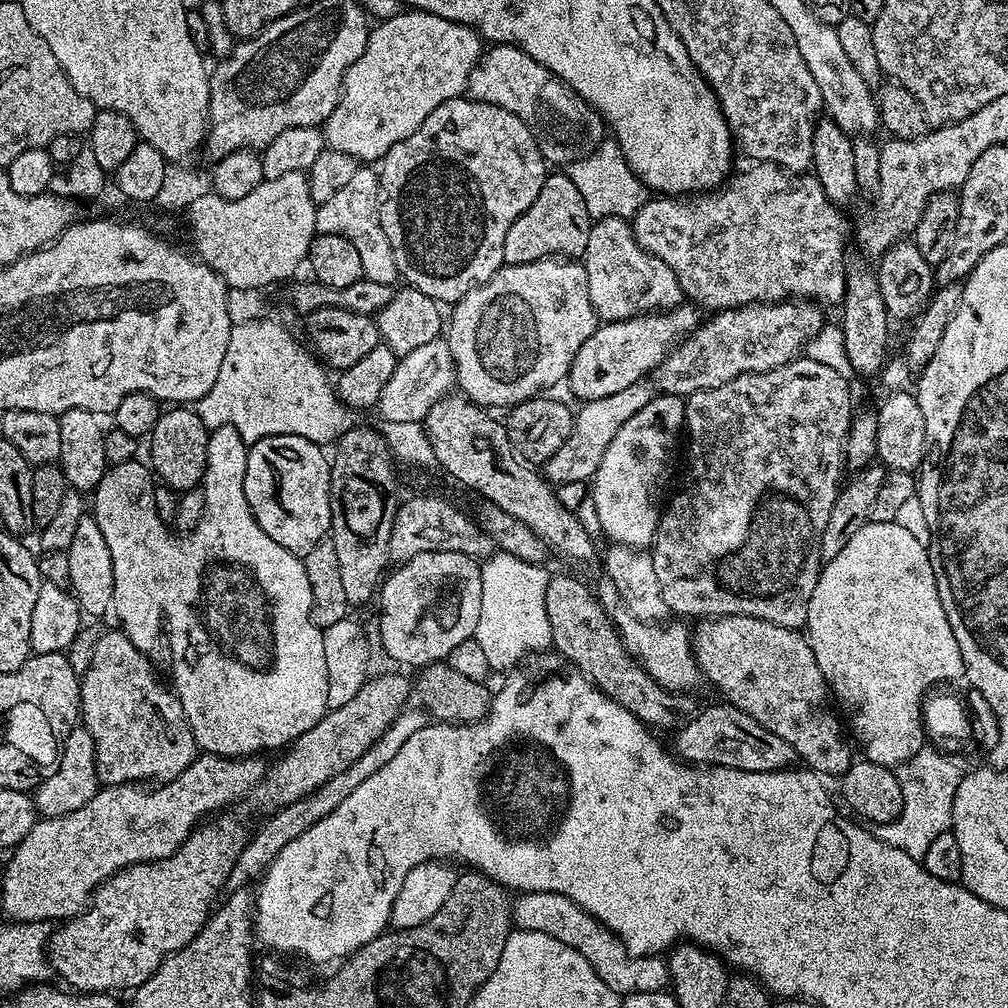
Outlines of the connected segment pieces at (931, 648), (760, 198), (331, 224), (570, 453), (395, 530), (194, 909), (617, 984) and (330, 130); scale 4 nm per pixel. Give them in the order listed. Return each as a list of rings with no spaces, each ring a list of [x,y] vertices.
[[[866,523],[846,546],[842,546],[842,551],[838,553],[838,558],[827,561],[821,567],[820,577],[814,586],[814,594],[810,598],[808,607],[808,622],[806,625],[806,639],[808,645],[814,650],[814,658],[818,662],[818,670],[822,670],[824,680],[827,682],[831,695],[840,699],[842,707],[848,711],[848,720],[852,723],[852,728],[856,731],[856,736],[860,739],[860,744],[864,747],[863,759],[881,764],[887,768],[895,769],[897,766],[906,763],[918,750],[925,747],[926,733],[921,719],[921,705],[926,693],[931,689],[931,684],[936,684],[939,680],[956,680],[964,676],[964,663],[962,662],[961,650],[958,649],[957,638],[954,630],[946,618],[946,613],[941,611],[940,604],[937,604],[936,589],[933,588],[932,572],[928,569],[928,561],[924,558],[924,552],[920,551],[921,542],[918,537],[904,530],[902,526],[893,523],[875,524]]]
[[[756,162],[751,166],[753,168],[746,169],[744,174],[733,182],[732,188],[721,187],[711,194],[701,195],[697,199],[700,201],[693,208],[687,208],[684,202],[676,198],[649,199],[636,211],[635,216],[631,217],[632,237],[638,242],[638,246],[642,246],[642,250],[654,254],[654,258],[662,258],[662,262],[666,262],[666,266],[674,270],[685,297],[693,305],[704,310],[707,308],[712,308],[711,310],[745,308],[748,304],[775,304],[793,298],[819,302],[824,306],[839,305],[848,290],[849,278],[849,273],[844,272],[844,216],[836,209],[839,207],[826,196],[826,190],[822,188],[820,179],[815,174],[793,174],[771,163]]]
[[[357,167],[354,178],[330,202],[319,205],[318,228],[323,234],[344,236],[358,250],[362,258],[362,270],[365,280],[395,285],[401,279],[398,266],[394,262],[394,250],[390,246],[390,238],[386,238],[386,230],[380,225],[380,206],[382,189],[380,173],[375,167]]]
[[[641,382],[634,386],[626,386],[626,390],[618,390],[618,394],[610,394],[610,398],[598,398],[581,403],[580,412],[578,408],[572,421],[570,438],[566,438],[566,442],[562,442],[562,446],[558,446],[555,454],[542,465],[543,475],[548,483],[559,486],[566,482],[591,481],[614,434],[618,434],[618,430],[622,430],[622,426],[630,422],[630,418],[634,418],[638,410],[649,404],[653,395],[653,389],[647,383]]]
[[[412,496],[405,504],[404,501],[397,503],[394,526],[390,530],[389,561],[403,562],[423,552],[457,552],[473,558],[487,558],[493,555],[492,540],[469,513],[468,516],[458,505],[451,504],[444,496]]]
[[[216,814],[205,819],[174,854],[161,860],[147,860],[145,864],[129,864],[122,871],[115,872],[92,893],[84,911],[63,921],[57,927],[60,929],[49,935],[46,959],[51,971],[57,972],[69,989],[111,993],[116,990],[112,988],[140,988],[167,956],[182,950],[182,946],[189,944],[204,929],[217,903],[220,887],[231,878],[240,855],[245,855],[250,839],[250,828],[238,817],[224,815],[228,814]]]
[[[521,892],[512,900],[512,922],[517,929],[525,932],[550,934],[566,946],[578,950],[586,962],[618,994],[630,992],[658,992],[669,987],[668,965],[659,955],[632,956],[614,933],[602,922],[598,922],[573,900],[553,892]]]
[[[401,10],[396,13],[394,18],[379,21],[368,33],[366,50],[362,54],[362,58],[358,58],[358,62],[354,62],[354,66],[350,66],[346,70],[344,81],[340,87],[338,106],[334,108],[330,118],[325,120],[322,125],[325,145],[334,150],[342,150],[342,154],[350,154],[357,162],[379,162],[383,160],[384,155],[390,150],[390,146],[402,142],[402,138],[410,138],[410,134],[414,134],[414,130],[418,130],[418,126],[422,126],[422,122],[426,122],[428,115],[434,110],[438,110],[438,106],[442,106],[442,102],[465,95],[470,74],[476,69],[476,64],[482,55],[480,44],[482,45],[482,37],[475,28],[469,28],[466,24],[456,24],[453,20],[435,16],[432,12]]]

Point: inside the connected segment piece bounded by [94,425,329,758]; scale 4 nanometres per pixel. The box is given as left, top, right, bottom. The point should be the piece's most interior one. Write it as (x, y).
(248, 666)

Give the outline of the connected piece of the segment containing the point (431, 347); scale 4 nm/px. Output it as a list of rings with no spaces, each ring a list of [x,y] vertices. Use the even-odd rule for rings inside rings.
[[[447,339],[426,342],[426,346],[418,346],[418,350],[410,350],[410,354],[397,359],[394,374],[382,390],[379,415],[395,422],[422,422],[430,414],[430,406],[449,395],[456,383],[456,363]]]

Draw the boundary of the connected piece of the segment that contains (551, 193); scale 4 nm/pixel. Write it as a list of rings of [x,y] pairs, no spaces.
[[[549,174],[534,202],[510,226],[504,243],[504,264],[533,264],[549,258],[580,258],[590,242],[593,226],[591,214],[578,194],[578,186],[570,182],[567,174]]]

